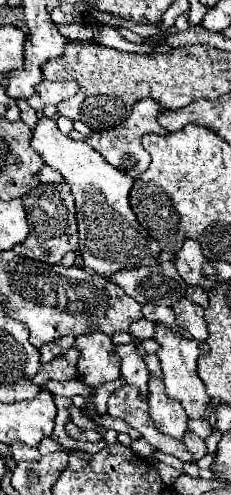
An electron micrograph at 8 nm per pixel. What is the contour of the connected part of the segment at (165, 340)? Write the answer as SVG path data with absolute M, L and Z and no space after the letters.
M155 321L155 333L153 339L159 343L159 351L157 357L161 361L161 369L163 369L163 383L165 383L165 393L173 399L177 399L183 409L187 411L189 419L195 417L203 417L205 419L205 405L211 401L207 397L207 389L203 385L203 381L199 379L199 375L195 373L195 365L197 365L197 357L209 349L209 345L205 341L197 341L197 339L187 339L183 335L179 335L179 331L173 331L169 325Z

